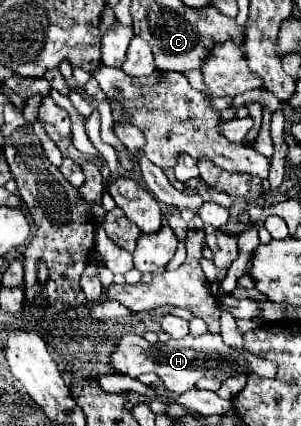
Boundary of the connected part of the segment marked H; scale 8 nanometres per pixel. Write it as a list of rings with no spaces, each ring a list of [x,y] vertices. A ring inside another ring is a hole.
[[[204,334],[204,336],[184,336],[180,340],[168,340],[168,342],[158,342],[158,344],[149,344],[142,336],[124,336],[118,340],[114,346],[108,366],[116,372],[137,378],[144,373],[156,373],[160,380],[164,382],[166,390],[172,394],[184,394],[186,390],[194,388],[194,384],[200,378],[214,378],[218,376],[220,380],[226,380],[232,370],[228,364],[228,352],[232,352],[228,346],[222,344],[218,334]],[[140,350],[140,352],[138,352]]]

